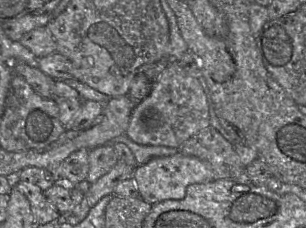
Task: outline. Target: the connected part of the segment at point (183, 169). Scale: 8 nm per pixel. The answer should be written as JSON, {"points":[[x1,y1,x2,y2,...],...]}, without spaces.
{"points":[[180,152,172,156,153,158,144,165,137,165,132,179,138,188,140,198,150,205,165,200,181,200,189,185,215,180,212,170,205,162]]}

